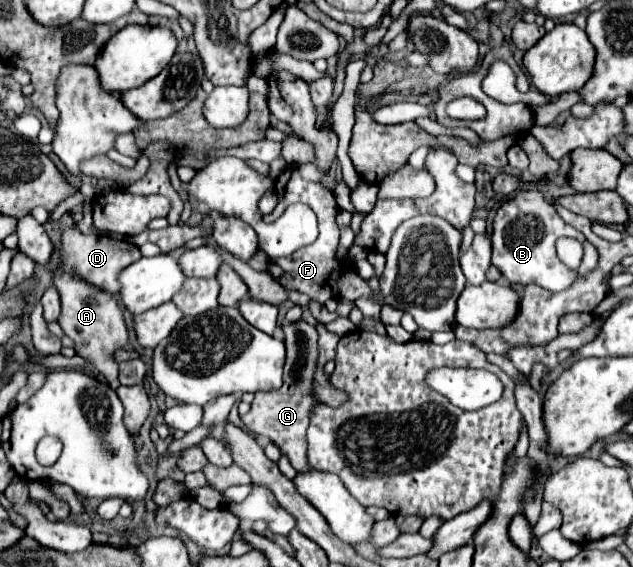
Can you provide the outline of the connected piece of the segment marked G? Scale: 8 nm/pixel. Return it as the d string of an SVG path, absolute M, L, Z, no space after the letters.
M297 321L297 323L283 323L283 331L285 331L285 347L287 347L287 361L285 361L285 373L283 373L283 385L281 389L275 391L257 391L255 399L251 403L251 411L247 415L243 415L243 423L249 427L249 431L271 439L291 461L291 465L297 471L305 471L309 469L309 463L305 459L307 455L307 439L305 439L305 431L309 427L309 411L313 409L313 403L317 403L317 399L313 399L311 395L311 381L313 381L313 373L315 373L315 361L317 361L317 331L313 325L305 323L305 321Z

